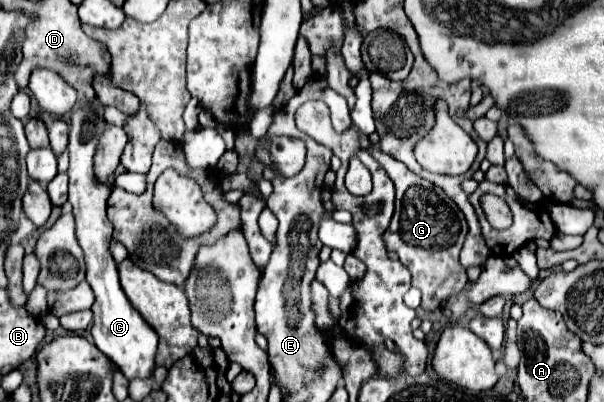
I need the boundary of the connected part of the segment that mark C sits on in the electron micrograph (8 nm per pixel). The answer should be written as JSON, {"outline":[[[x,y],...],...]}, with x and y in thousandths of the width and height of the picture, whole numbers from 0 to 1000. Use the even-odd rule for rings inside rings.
{"outline":[[[124,274],[118,284],[118,323],[114,323],[114,363],[111,363],[111,378],[114,378],[114,507],[121,512],[121,537],[124,537],[124,582],[127,582],[127,602],[131,612],[137,617],[141,627],[141,657],[144,657],[144,701],[147,711],[154,716],[157,726],[157,756],[154,756],[154,816],[151,816],[151,831],[154,831],[154,846],[157,846],[157,861],[177,881],[194,910],[197,920],[207,930],[210,945],[220,945],[220,940],[243,940],[250,935],[253,925],[253,910],[257,910],[257,876],[260,876],[260,826],[253,826],[253,816],[233,791],[233,781],[217,761],[214,741],[207,736],[200,706],[197,706],[197,682],[194,682],[194,657],[180,627],[180,602],[184,602],[184,577],[187,577],[187,562],[184,552],[177,547],[177,493],[184,483],[184,463],[180,458],[171,458],[157,443],[154,433],[154,383],[157,383],[157,363],[167,343],[167,328],[174,323],[174,299],[171,289],[144,289],[137,274]]]}

